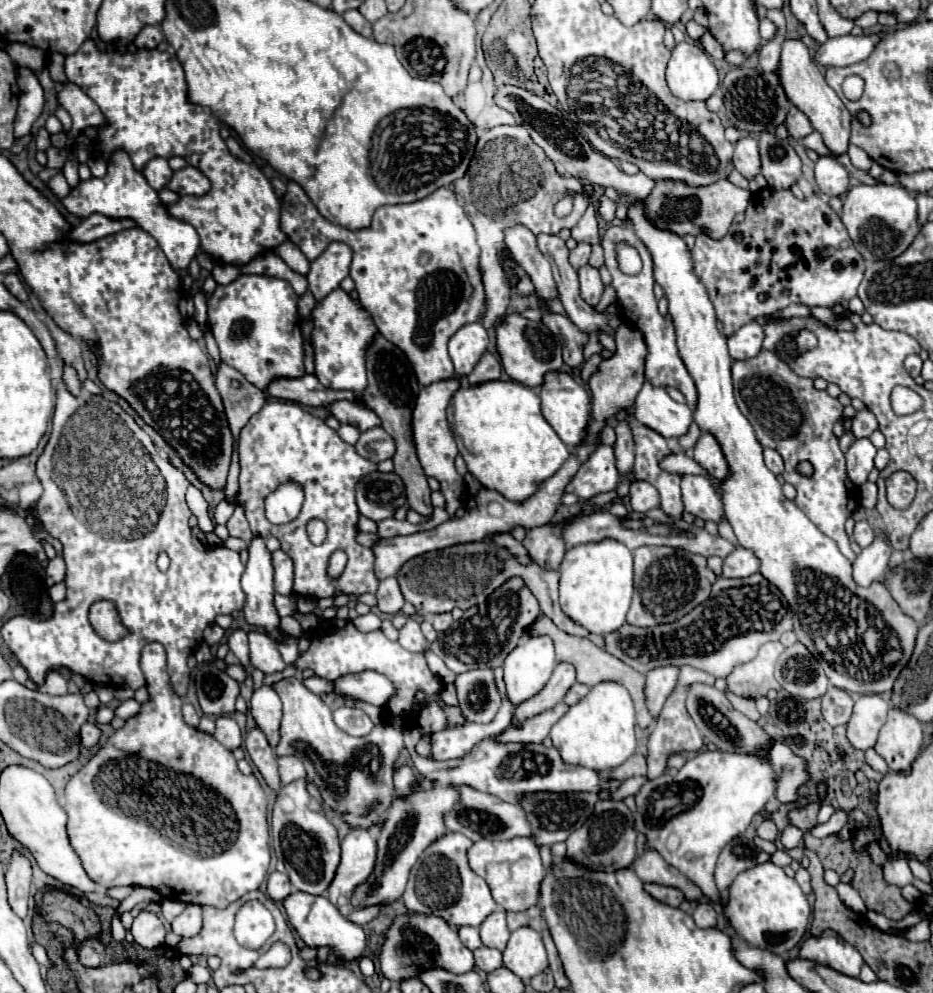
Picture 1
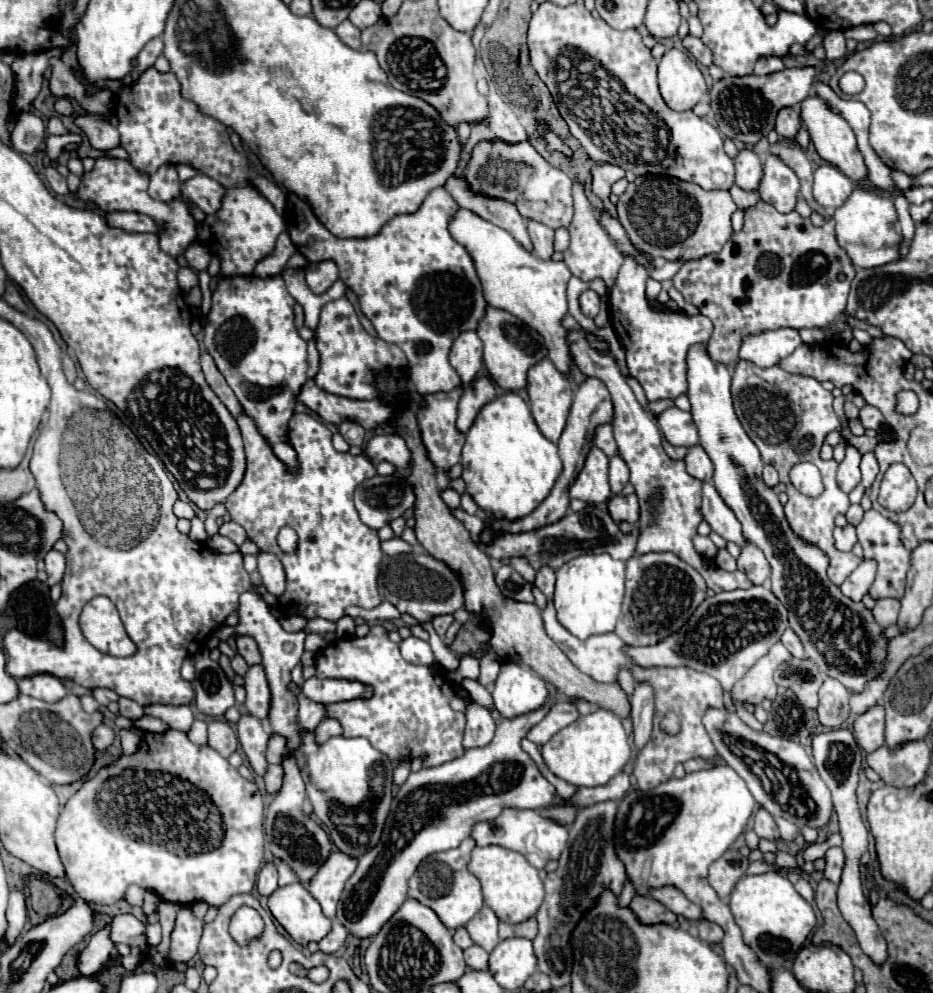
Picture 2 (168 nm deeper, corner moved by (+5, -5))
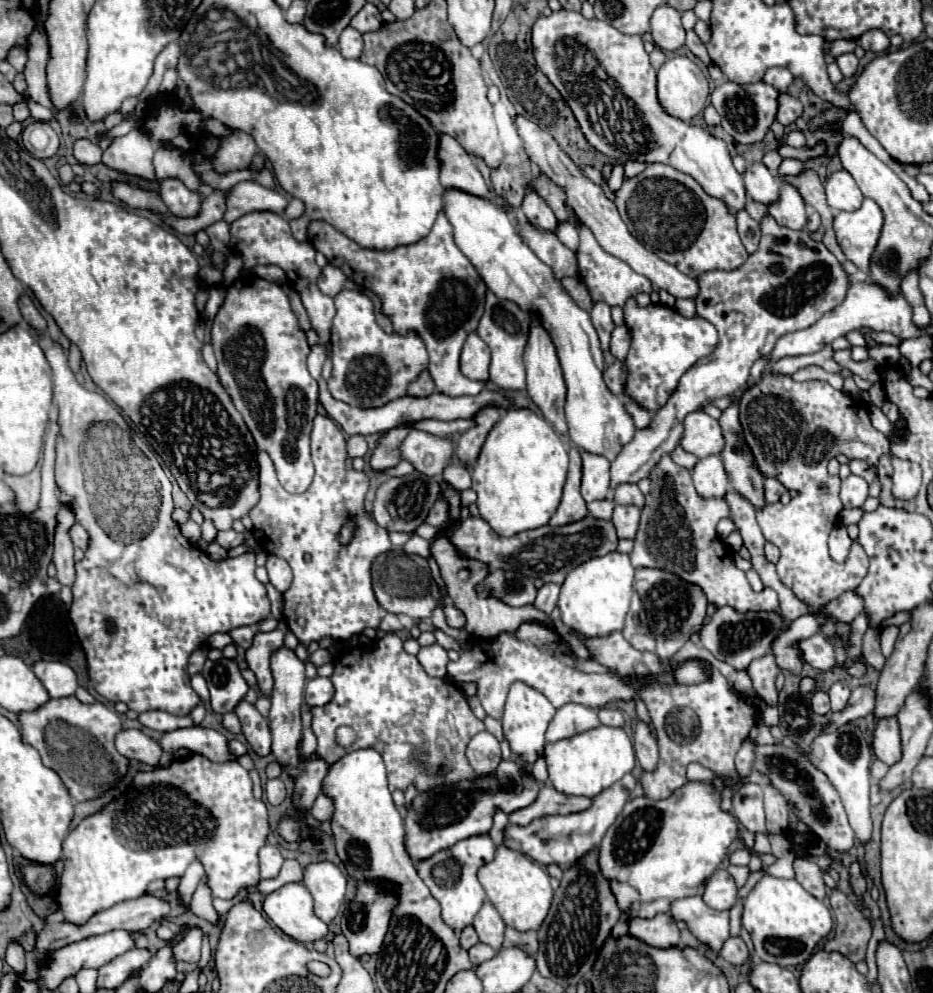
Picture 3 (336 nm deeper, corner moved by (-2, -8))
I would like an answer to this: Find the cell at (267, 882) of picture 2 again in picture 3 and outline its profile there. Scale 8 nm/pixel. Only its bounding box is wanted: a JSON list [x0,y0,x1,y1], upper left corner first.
[259,844,283,878]

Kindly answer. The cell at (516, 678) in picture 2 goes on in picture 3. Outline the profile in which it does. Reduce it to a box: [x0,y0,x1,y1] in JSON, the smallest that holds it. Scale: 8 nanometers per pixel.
[501,682,555,764]

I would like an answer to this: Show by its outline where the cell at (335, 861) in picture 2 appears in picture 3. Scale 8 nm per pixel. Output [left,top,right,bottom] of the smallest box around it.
[303,862,347,924]

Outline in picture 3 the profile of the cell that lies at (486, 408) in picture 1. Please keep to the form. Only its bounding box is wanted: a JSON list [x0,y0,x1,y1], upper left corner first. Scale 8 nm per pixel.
[471,408,567,536]

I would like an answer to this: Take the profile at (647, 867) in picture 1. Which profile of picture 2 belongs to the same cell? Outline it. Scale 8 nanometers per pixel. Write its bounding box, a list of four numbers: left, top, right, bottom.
[648,885,702,921]

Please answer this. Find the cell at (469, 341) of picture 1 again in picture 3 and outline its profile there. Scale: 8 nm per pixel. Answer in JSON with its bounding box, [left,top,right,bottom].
[461,332,491,380]

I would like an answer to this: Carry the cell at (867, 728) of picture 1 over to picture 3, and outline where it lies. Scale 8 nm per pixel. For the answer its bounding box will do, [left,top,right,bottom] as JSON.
[873,718,901,766]

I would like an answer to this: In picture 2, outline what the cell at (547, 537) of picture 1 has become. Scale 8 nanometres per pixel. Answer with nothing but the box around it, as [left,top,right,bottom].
[536,567,556,599]

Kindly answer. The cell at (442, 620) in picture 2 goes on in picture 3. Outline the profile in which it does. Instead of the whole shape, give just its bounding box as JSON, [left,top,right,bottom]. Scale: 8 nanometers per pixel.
[445,600,465,628]

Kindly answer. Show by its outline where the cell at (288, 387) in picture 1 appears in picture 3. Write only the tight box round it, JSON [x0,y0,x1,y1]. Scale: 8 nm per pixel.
[319,380,511,436]

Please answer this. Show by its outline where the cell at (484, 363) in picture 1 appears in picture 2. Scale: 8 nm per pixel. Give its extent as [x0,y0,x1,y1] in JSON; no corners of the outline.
[456,377,496,433]

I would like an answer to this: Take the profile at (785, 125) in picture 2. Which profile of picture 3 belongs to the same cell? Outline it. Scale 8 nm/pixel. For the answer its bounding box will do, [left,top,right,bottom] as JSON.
[777,92,803,126]

